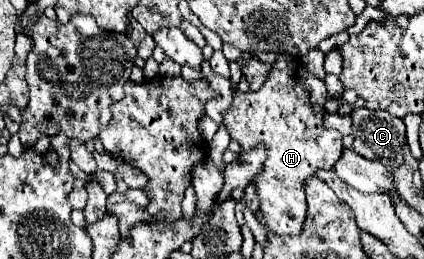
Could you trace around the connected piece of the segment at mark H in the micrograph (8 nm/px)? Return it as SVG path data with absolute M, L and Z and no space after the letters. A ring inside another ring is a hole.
M279 53L263 87L247 93L235 91L231 107L223 113L223 123L229 129L231 139L237 139L243 151L261 143L265 143L269 151L263 173L255 179L261 201L257 219L275 233L297 235L301 231L307 213L303 191L305 179L313 177L319 169L331 169L343 153L341 133L323 127L323 117L327 115L325 103L329 99L333 97L327 93L325 81L309 73L301 65L301 59Z

